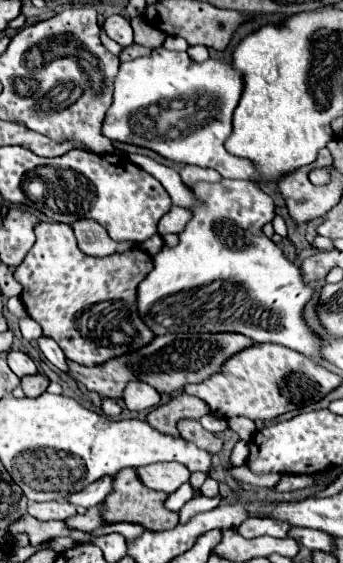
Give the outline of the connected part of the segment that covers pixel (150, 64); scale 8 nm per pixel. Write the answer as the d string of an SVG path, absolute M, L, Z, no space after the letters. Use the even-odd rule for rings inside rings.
M156 48L148 56L120 64L120 72L114 78L114 100L106 112L102 134L108 140L118 140L118 142L148 148L172 162L218 170L222 178L250 180L254 178L256 172L252 162L246 162L244 158L236 158L224 148L224 140L232 132L232 114L240 102L242 90L244 90L244 78L230 62L208 58L206 62L198 64L190 60L186 52Z

